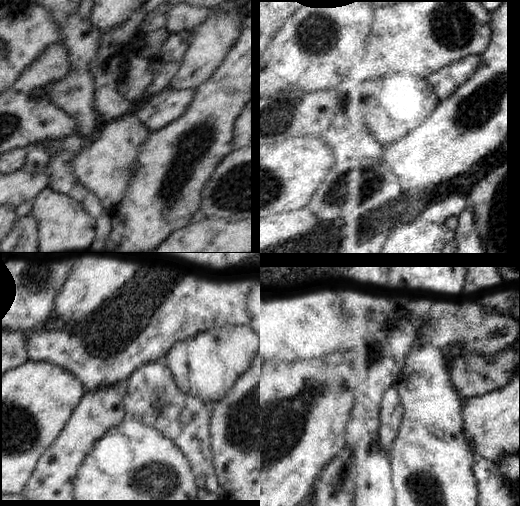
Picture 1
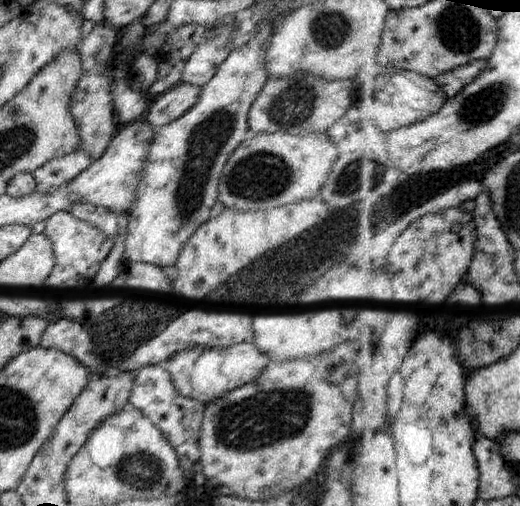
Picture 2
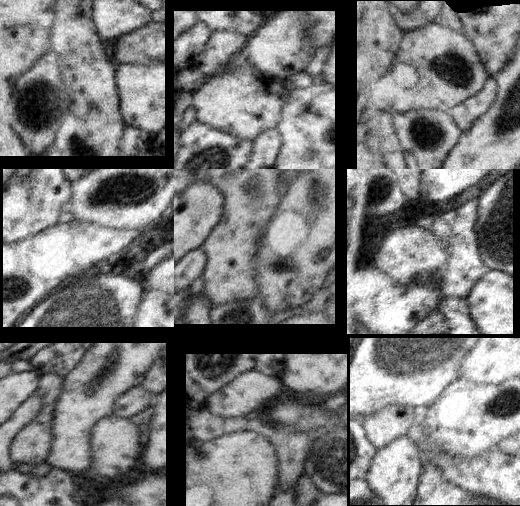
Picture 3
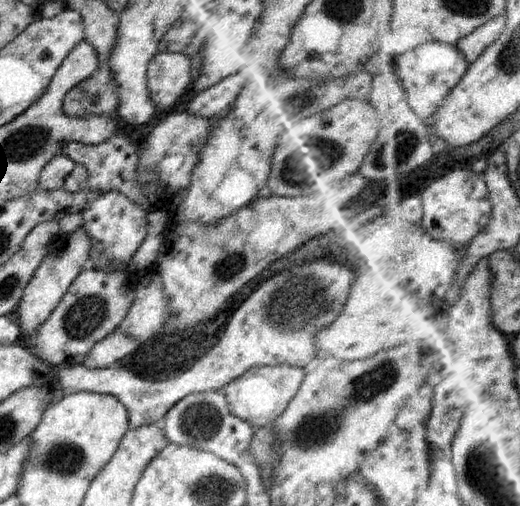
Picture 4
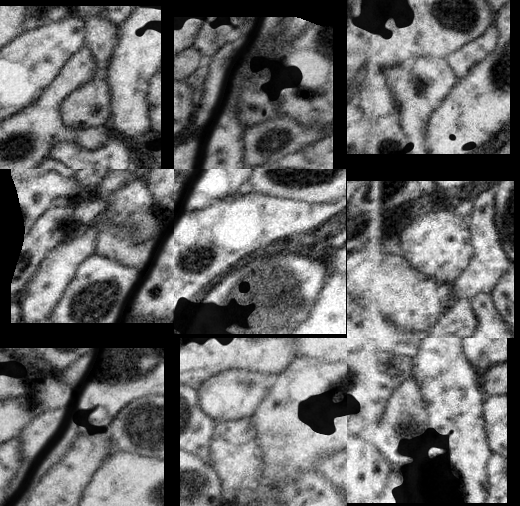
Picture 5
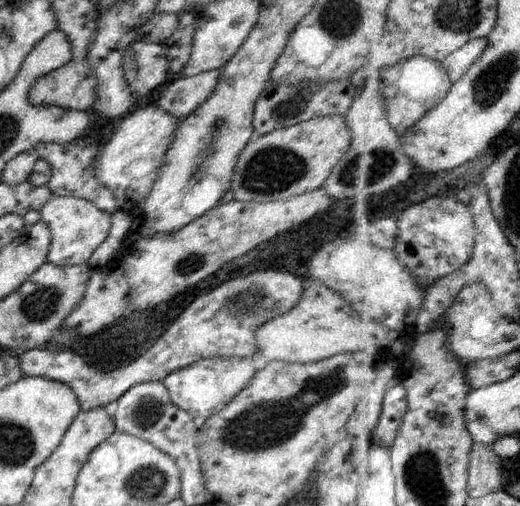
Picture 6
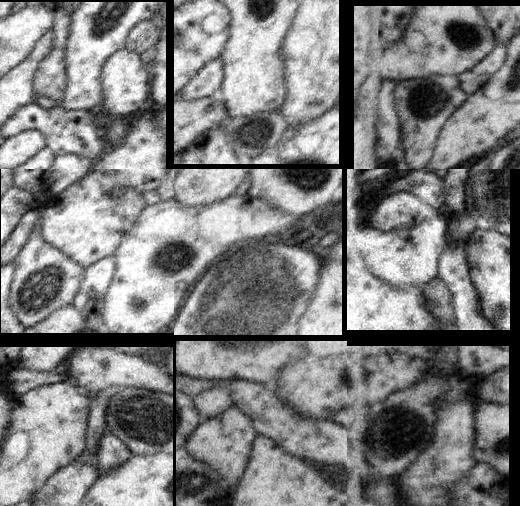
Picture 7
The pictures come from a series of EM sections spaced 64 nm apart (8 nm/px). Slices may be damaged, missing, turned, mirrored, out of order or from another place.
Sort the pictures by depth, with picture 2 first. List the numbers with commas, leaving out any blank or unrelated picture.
2, 1, 6, 4, 5, 3, 7

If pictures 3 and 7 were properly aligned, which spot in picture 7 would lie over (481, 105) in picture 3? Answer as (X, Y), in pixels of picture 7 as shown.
(488, 70)

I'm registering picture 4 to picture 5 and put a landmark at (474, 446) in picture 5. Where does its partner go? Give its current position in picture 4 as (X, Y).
(510, 416)

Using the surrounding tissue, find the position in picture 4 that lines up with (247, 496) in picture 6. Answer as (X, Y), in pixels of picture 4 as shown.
(306, 502)

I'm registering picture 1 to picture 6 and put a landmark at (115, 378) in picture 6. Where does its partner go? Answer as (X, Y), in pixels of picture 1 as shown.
(118, 360)

